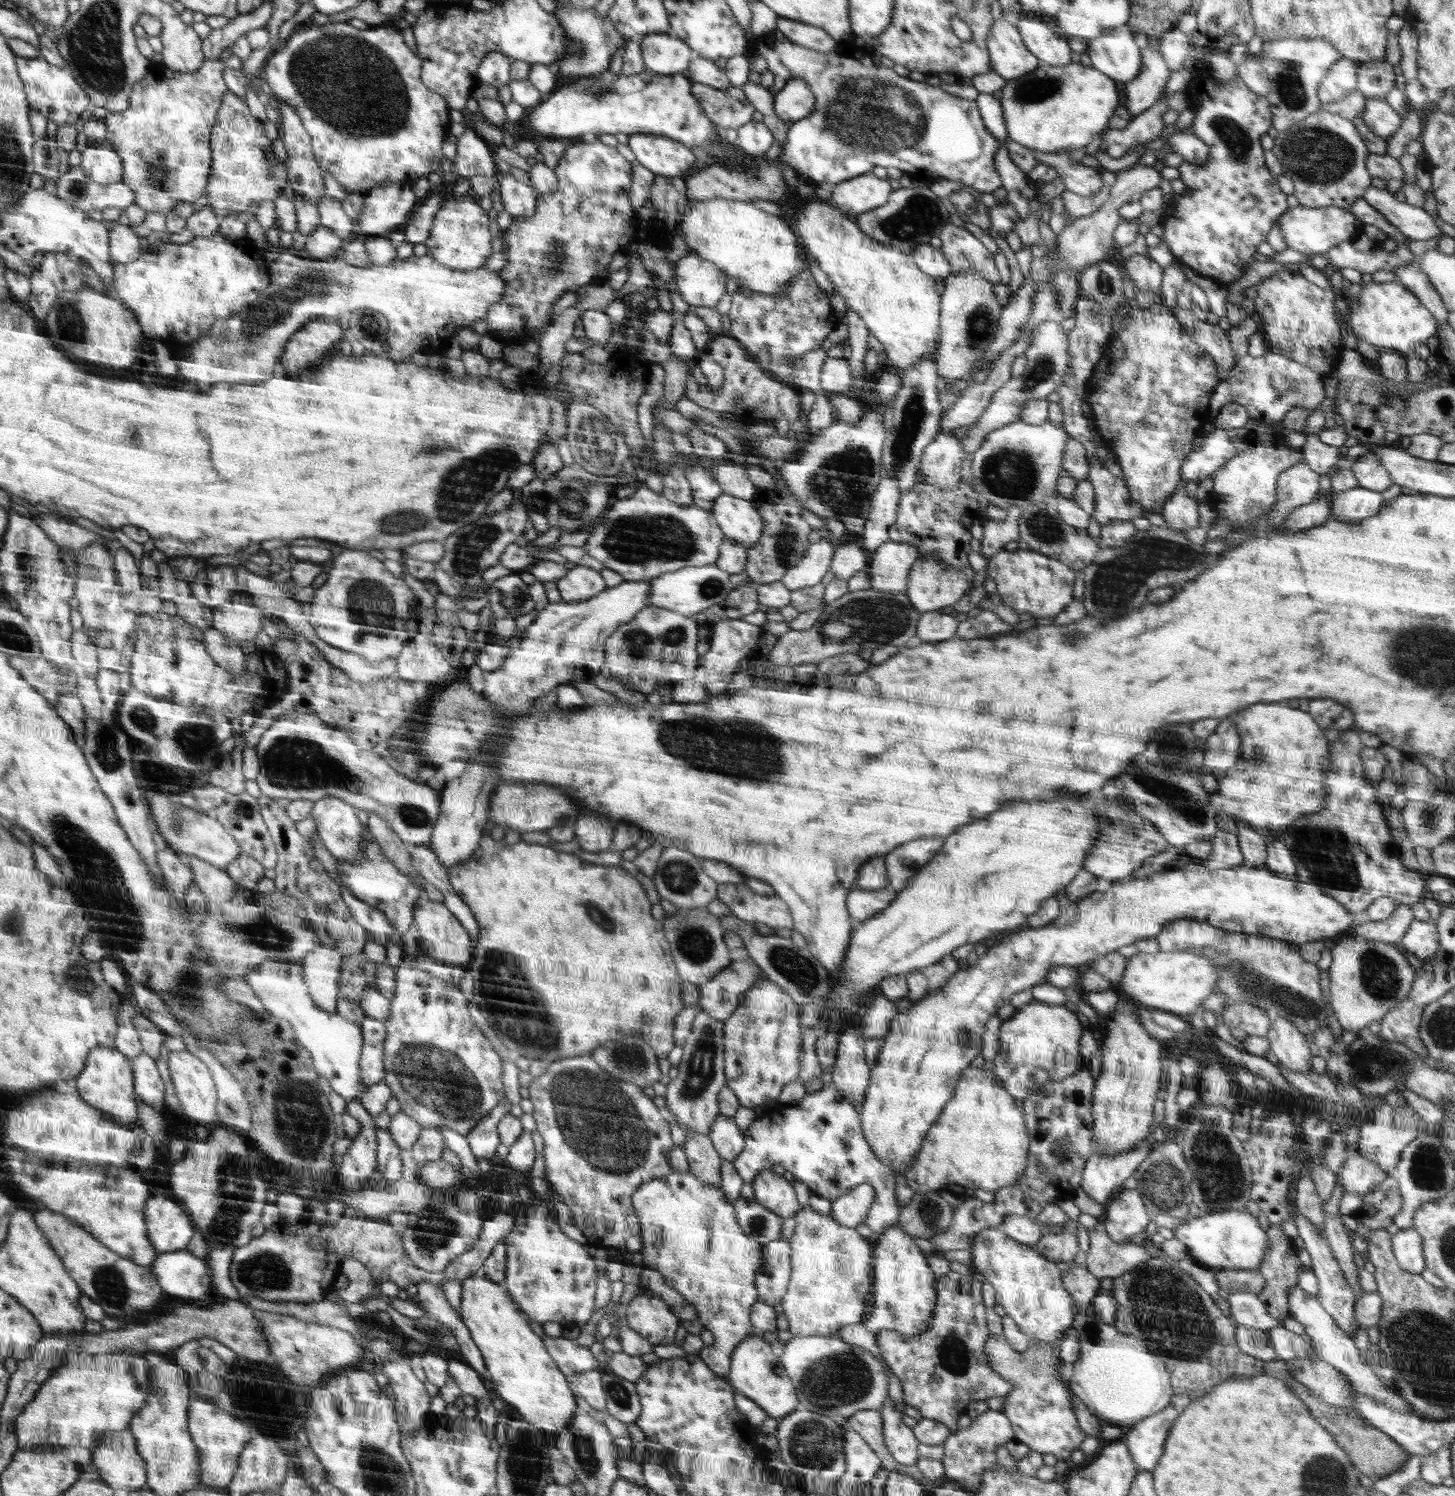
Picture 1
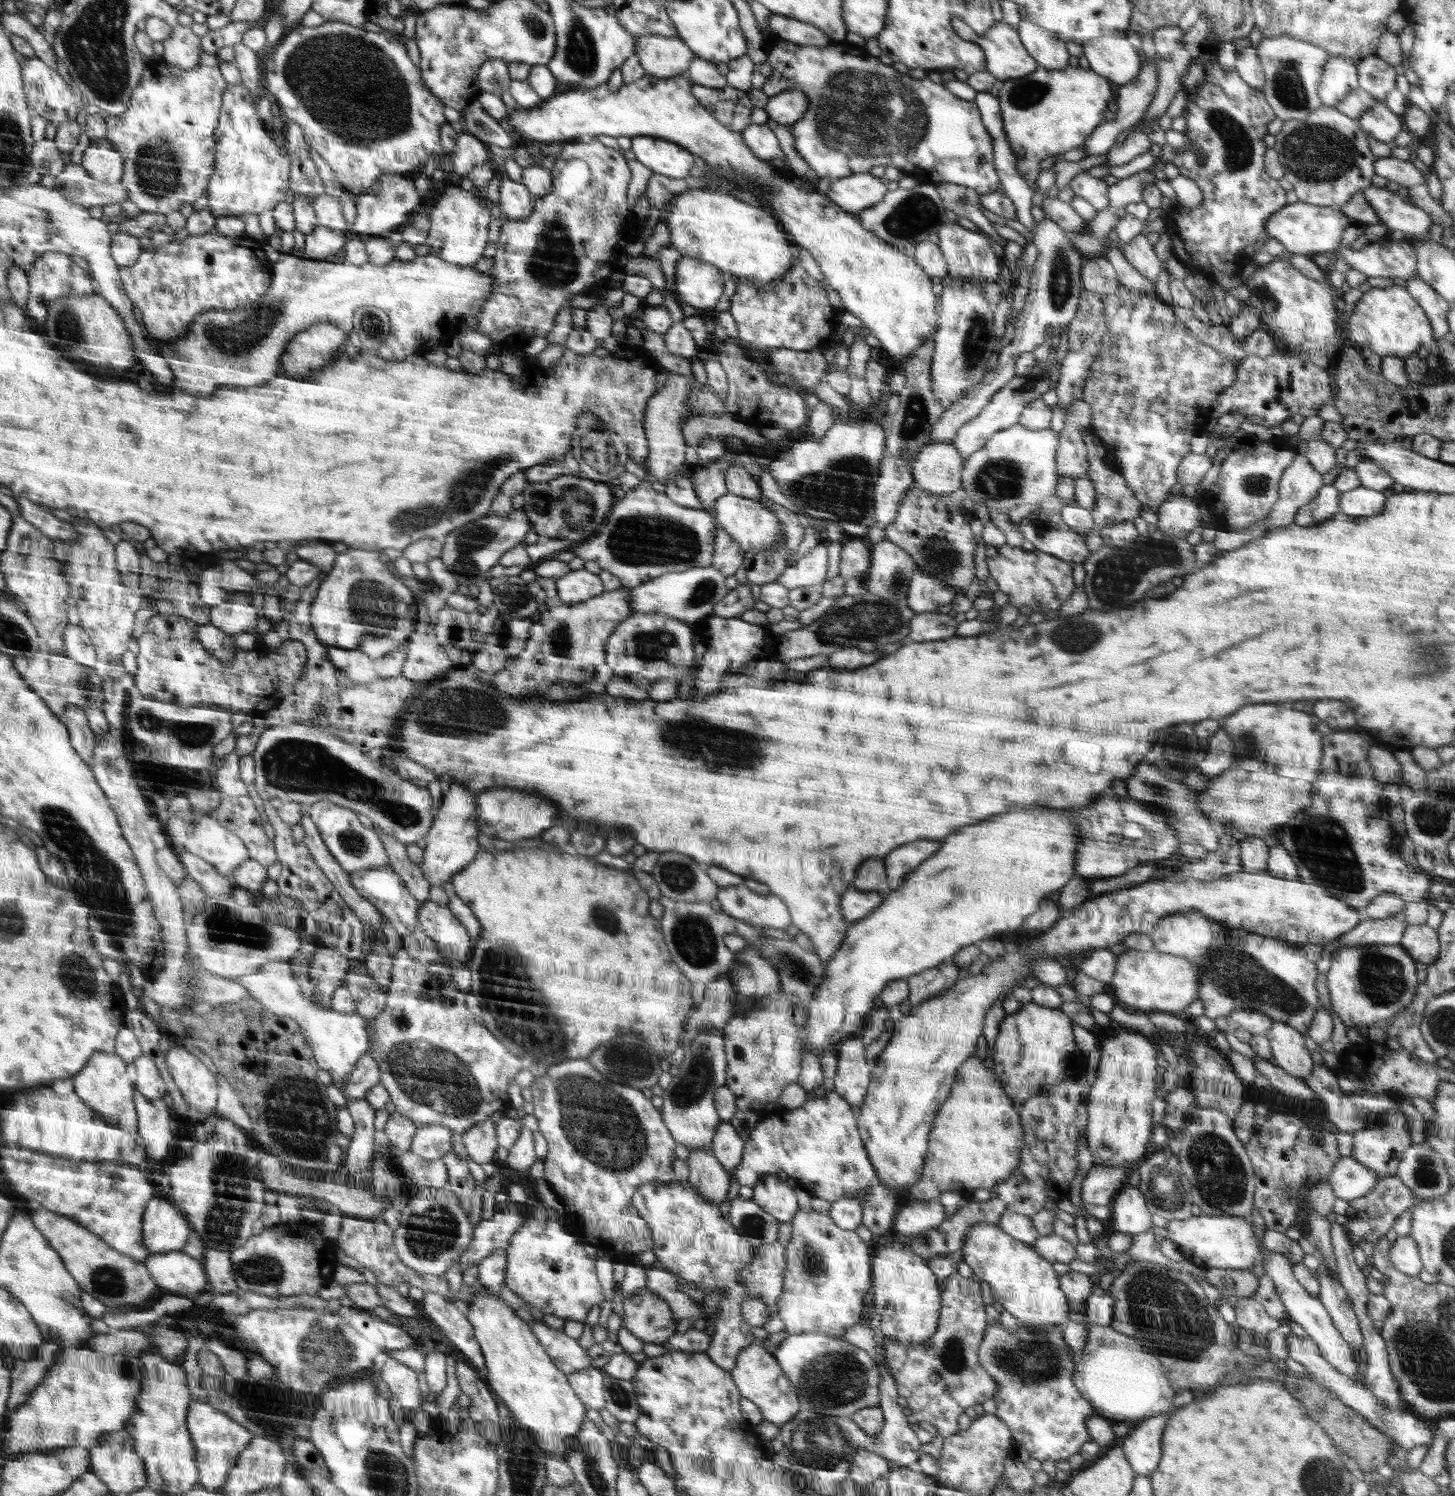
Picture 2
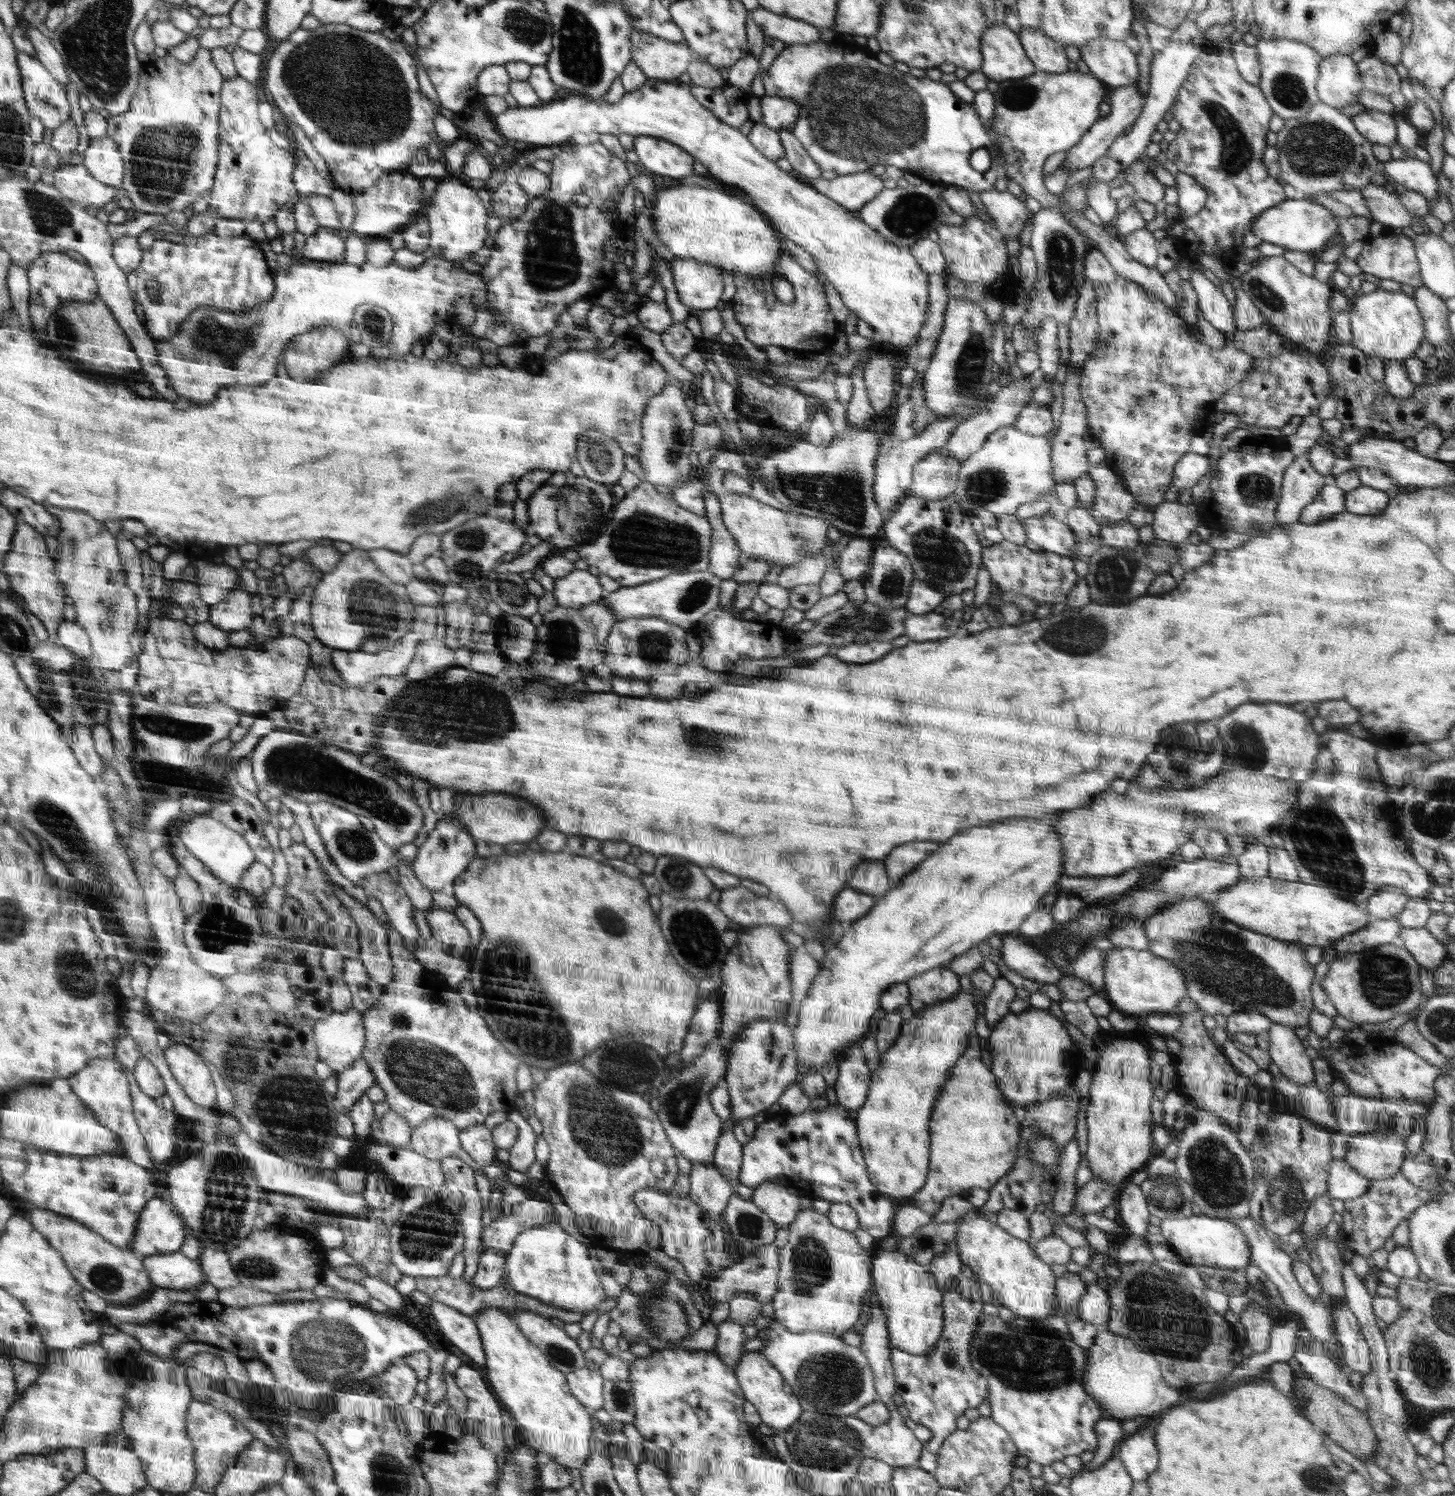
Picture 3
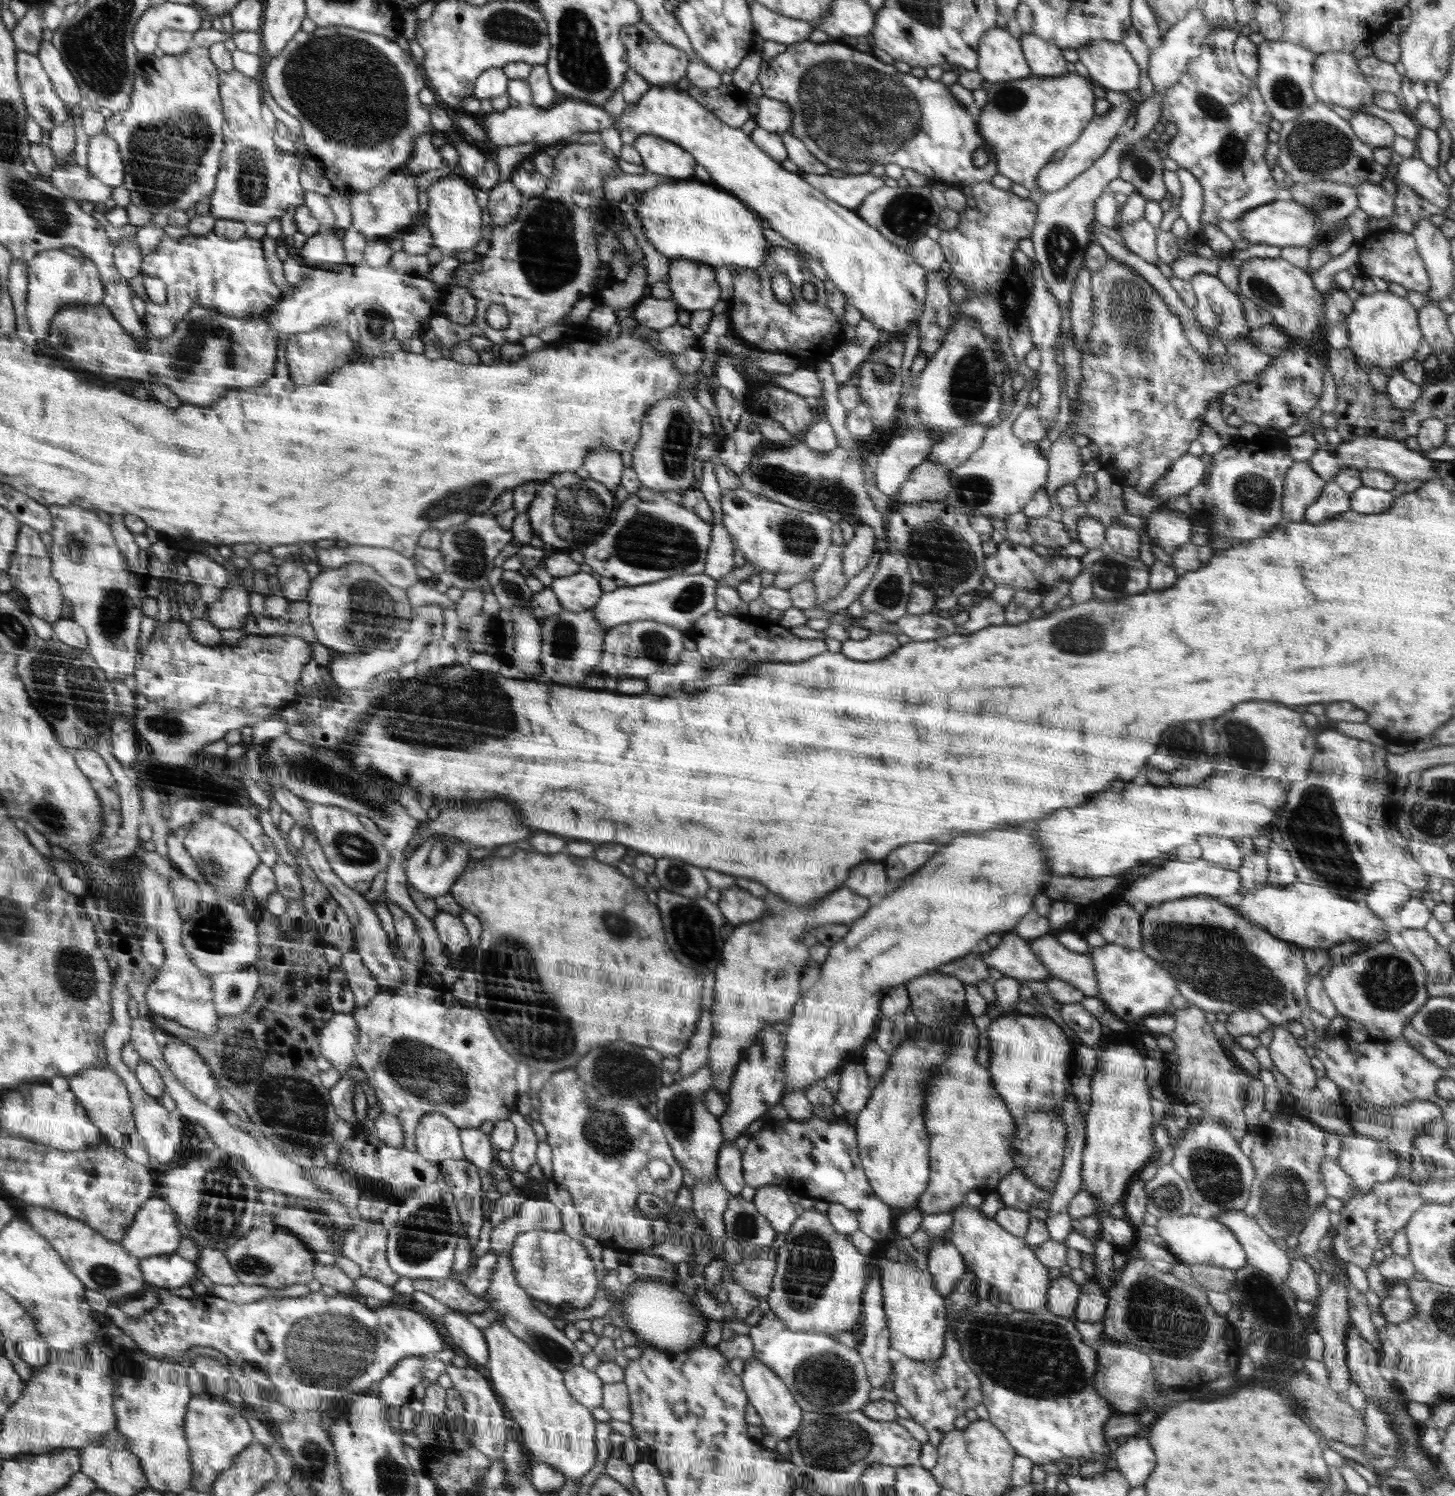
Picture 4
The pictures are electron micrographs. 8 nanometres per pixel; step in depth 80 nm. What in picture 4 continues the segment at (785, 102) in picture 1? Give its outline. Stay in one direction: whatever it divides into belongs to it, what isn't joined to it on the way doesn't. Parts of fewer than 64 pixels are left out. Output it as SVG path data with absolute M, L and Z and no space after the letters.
M762 96L757 100L758 113L754 116L760 128L768 129L778 135L790 131L793 110L785 103Z

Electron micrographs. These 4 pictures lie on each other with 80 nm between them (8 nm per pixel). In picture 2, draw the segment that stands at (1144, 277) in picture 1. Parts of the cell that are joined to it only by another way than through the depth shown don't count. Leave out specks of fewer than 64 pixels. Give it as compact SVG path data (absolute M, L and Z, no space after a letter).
M1139 234L1123 246L1123 253L1126 260L1134 266L1137 272L1156 282L1158 276L1160 276L1162 265L1161 260L1154 252L1153 246L1154 244L1152 245L1148 241L1146 235Z

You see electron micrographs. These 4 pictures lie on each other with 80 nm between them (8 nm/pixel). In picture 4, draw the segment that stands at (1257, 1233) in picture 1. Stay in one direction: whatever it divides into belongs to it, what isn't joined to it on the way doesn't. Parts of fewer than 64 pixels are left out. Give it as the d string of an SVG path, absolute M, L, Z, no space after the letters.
M1200 1214L1195 1216L1169 1216L1160 1218L1157 1226L1157 1234L1166 1242L1166 1248L1176 1256L1178 1261L1185 1264L1214 1264L1216 1268L1227 1268L1236 1271L1247 1265L1247 1256L1238 1242L1237 1236L1224 1226L1218 1219L1204 1217Z

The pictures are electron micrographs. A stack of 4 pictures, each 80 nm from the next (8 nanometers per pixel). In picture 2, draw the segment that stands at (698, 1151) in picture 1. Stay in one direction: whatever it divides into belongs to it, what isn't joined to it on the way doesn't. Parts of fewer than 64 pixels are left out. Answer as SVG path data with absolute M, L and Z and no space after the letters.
M692 1149L689 1153L689 1183L706 1200L720 1206L728 1194L730 1174L712 1149Z

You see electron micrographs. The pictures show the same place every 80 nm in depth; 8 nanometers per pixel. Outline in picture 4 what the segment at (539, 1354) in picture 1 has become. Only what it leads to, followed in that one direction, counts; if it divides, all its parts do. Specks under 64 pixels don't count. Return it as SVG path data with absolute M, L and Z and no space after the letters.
M494 1321L482 1331L489 1351L489 1379L508 1408L509 1417L516 1421L532 1462L550 1463L567 1478L582 1478L596 1462L594 1424L598 1422L590 1410L568 1392L562 1371L534 1354L502 1321Z

